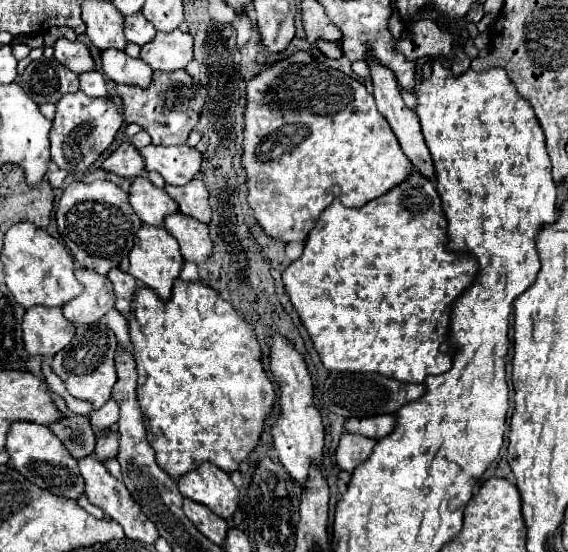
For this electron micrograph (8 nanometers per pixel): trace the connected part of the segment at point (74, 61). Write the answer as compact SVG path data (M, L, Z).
M58 38L54 44L54 58L68 66L72 72L82 74L86 70L94 70L96 62L90 54L90 48L82 42L82 40L66 40L66 38Z

